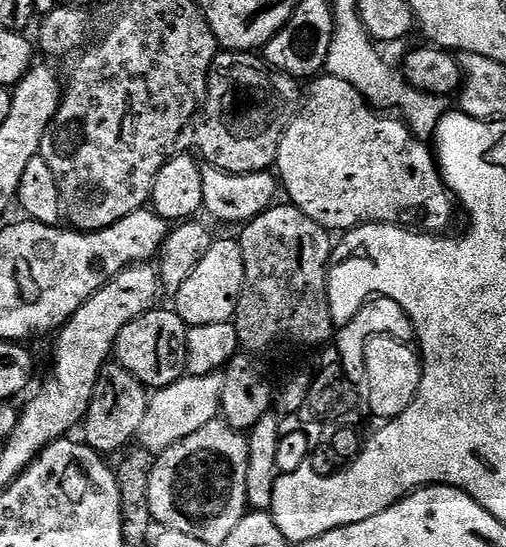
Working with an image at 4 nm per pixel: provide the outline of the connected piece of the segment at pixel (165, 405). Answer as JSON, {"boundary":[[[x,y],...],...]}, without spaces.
{"boundary":[[[217,373],[206,377],[185,377],[174,385],[159,388],[149,398],[146,417],[142,417],[138,434],[139,446],[147,451],[159,453],[190,437],[190,433],[198,433],[202,425],[210,425],[210,421],[214,421],[220,415],[220,394],[223,384],[223,374]]]}

